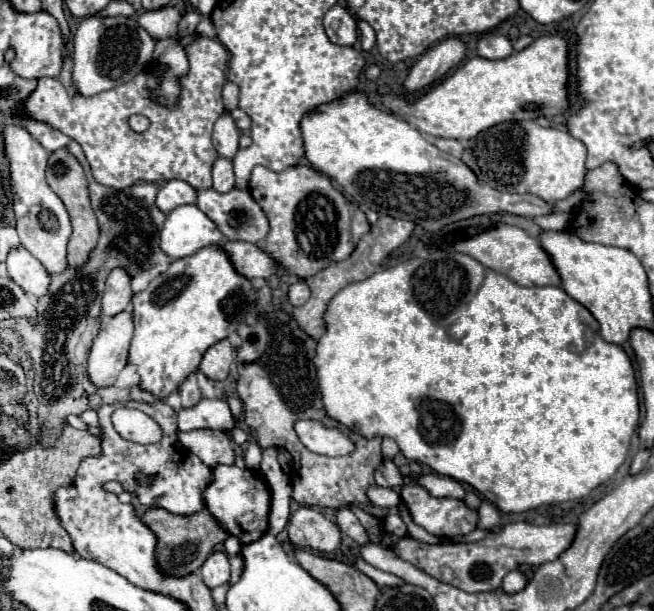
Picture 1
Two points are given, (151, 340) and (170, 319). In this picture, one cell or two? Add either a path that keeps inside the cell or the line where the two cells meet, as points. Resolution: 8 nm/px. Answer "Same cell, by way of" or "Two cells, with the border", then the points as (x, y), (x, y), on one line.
Same cell, by way of (179, 330)

